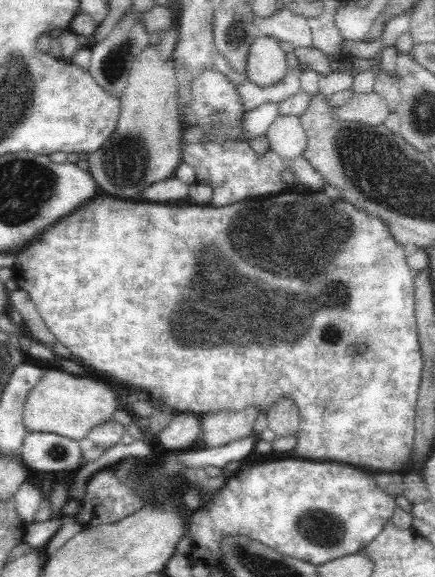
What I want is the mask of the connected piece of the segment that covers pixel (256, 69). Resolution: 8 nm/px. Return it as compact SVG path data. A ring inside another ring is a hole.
M261 35L250 45L246 59L246 80L266 88L284 78L288 71L286 53L280 49L279 43L274 37Z

